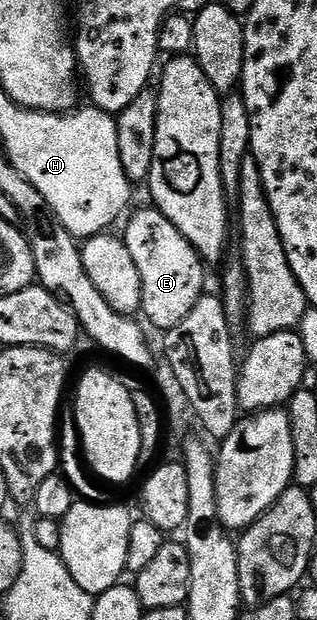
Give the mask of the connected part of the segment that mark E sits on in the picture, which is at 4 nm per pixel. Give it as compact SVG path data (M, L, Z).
M148 209L128 215L130 218L125 226L123 241L141 281L140 313L150 321L151 327L164 332L170 330L201 297L206 289L206 267L179 228L175 228L175 224L171 224L161 210Z

